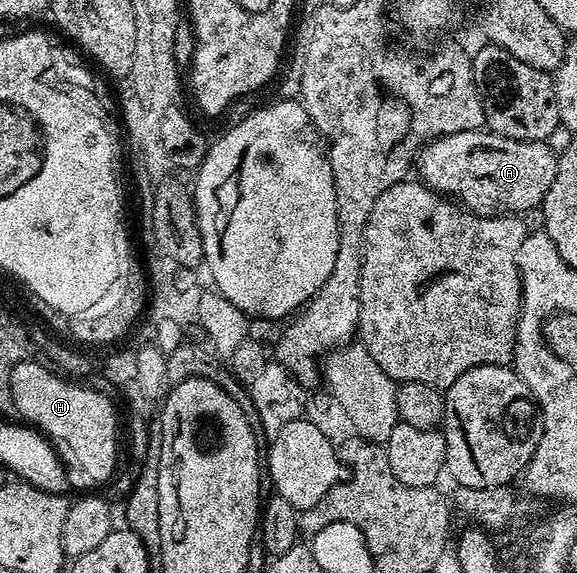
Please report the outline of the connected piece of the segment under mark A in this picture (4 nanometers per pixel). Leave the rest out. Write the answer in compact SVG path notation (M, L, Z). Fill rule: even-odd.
M482 130L472 132L456 132L452 136L435 138L427 142L418 152L416 174L423 184L437 194L444 194L451 200L457 200L466 209L485 218L499 216L521 216L526 211L542 205L548 188L552 188L552 180L556 180L558 155L553 154L545 142L525 142L511 138L495 137L491 146L482 146Z

